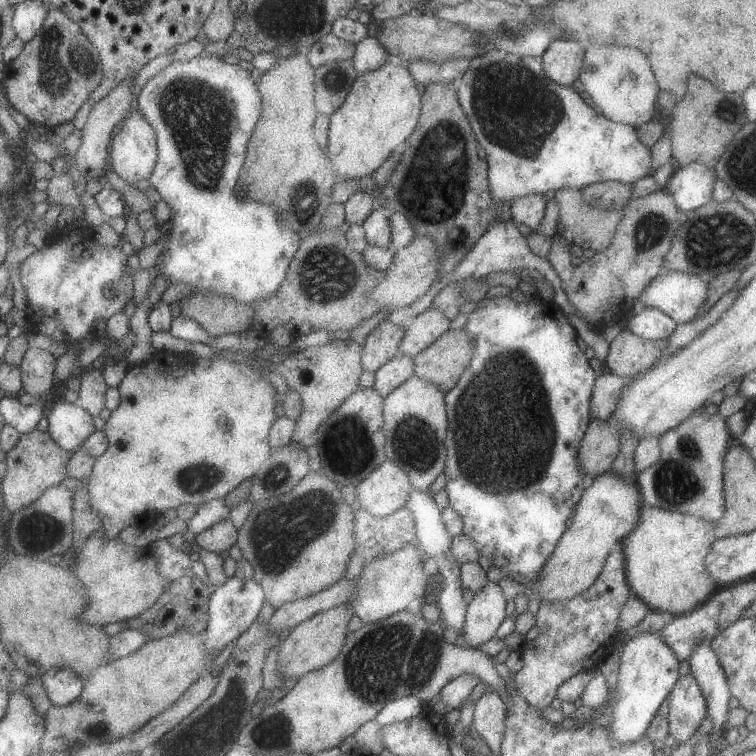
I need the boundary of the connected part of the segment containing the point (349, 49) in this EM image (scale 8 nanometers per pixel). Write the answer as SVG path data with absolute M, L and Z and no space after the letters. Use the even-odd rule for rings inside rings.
M332 32L326 38L322 38L309 51L307 51L311 63L316 68L330 62L342 62L342 60L353 60L358 52L358 44L342 40L336 33Z

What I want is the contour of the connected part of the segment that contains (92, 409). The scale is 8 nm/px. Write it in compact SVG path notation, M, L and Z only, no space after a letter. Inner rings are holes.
M89 367L82 375L83 387L78 405L86 408L94 417L99 417L104 412L104 408L106 408L106 392L110 387L102 371Z

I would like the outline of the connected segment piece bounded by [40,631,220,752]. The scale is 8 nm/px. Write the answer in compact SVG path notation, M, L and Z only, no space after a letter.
M180 631L150 640L138 652L113 659L94 670L94 676L85 681L84 692L76 702L63 707L53 704L48 710L48 732L40 751L74 752L79 744L95 747L140 732L210 672L220 652L208 654L204 635Z

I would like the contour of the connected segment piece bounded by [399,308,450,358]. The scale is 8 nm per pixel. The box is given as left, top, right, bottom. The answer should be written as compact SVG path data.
M429 308L415 317L404 335L403 343L400 344L401 356L413 358L419 355L449 329L450 320L438 309Z

